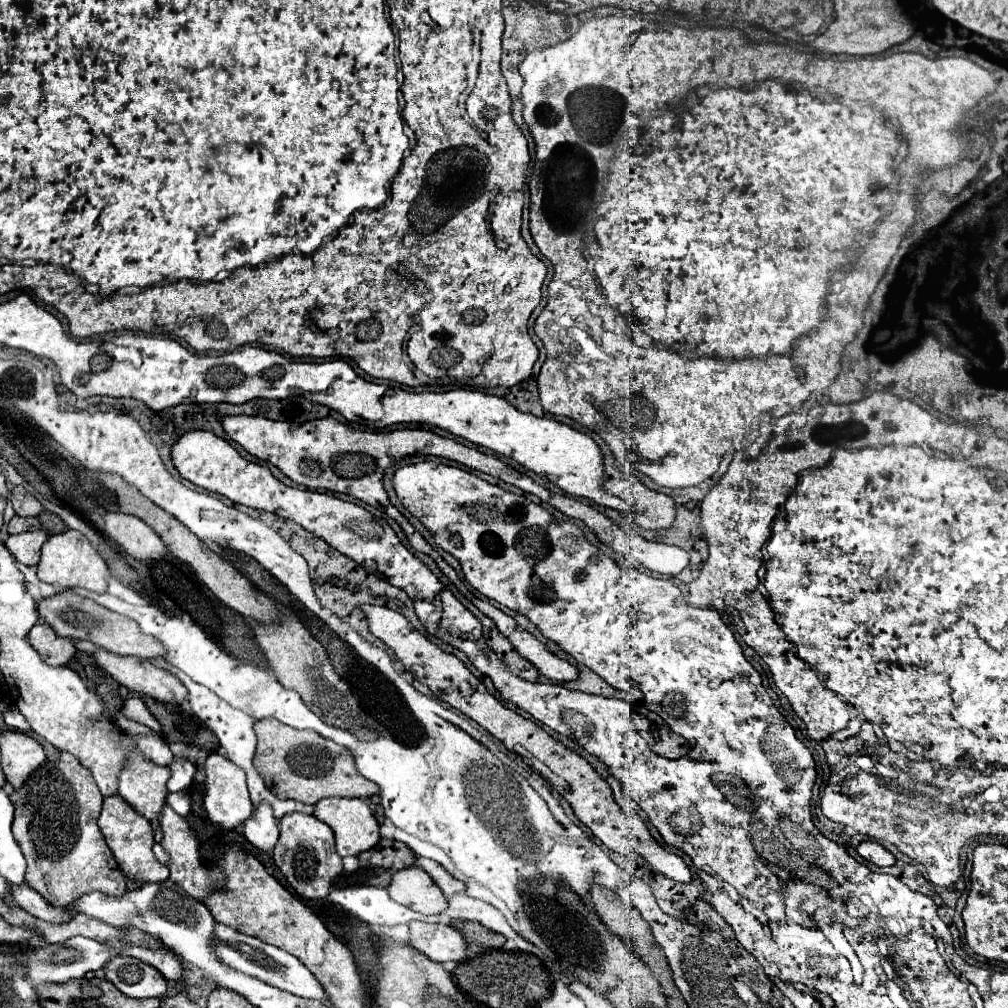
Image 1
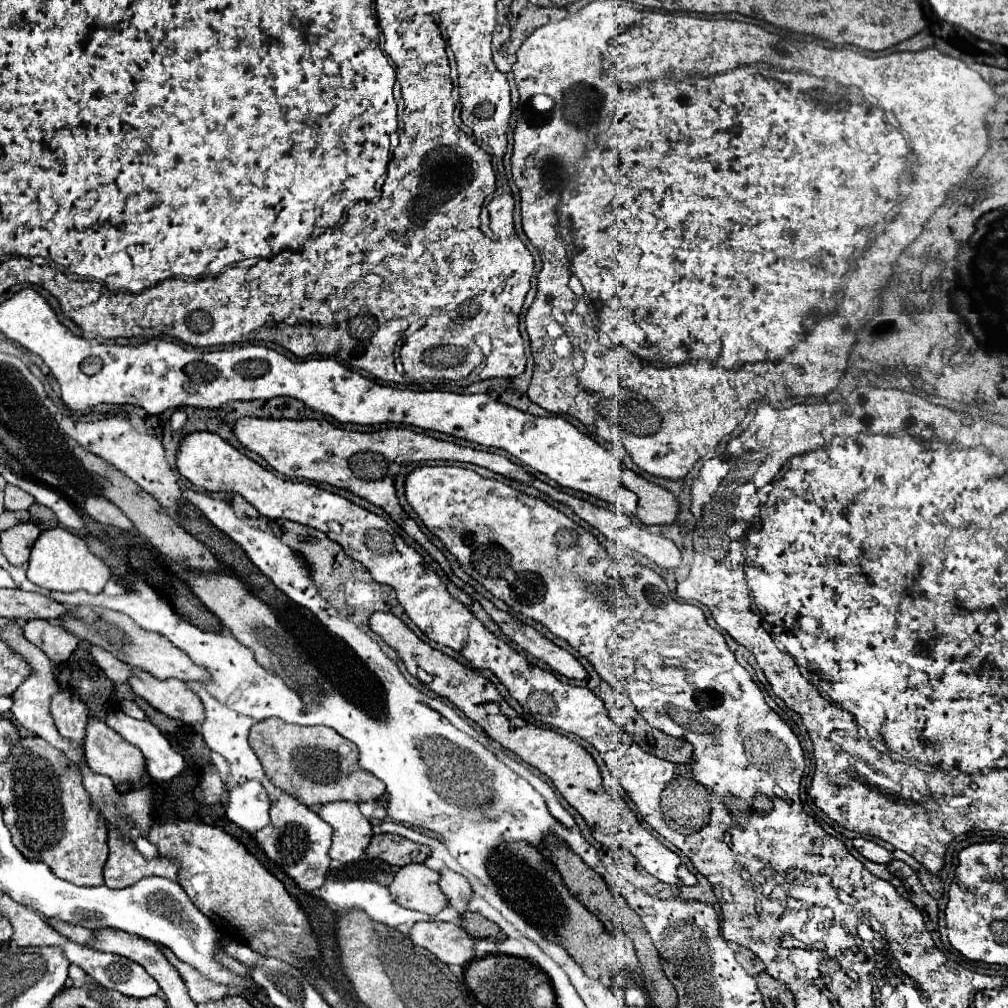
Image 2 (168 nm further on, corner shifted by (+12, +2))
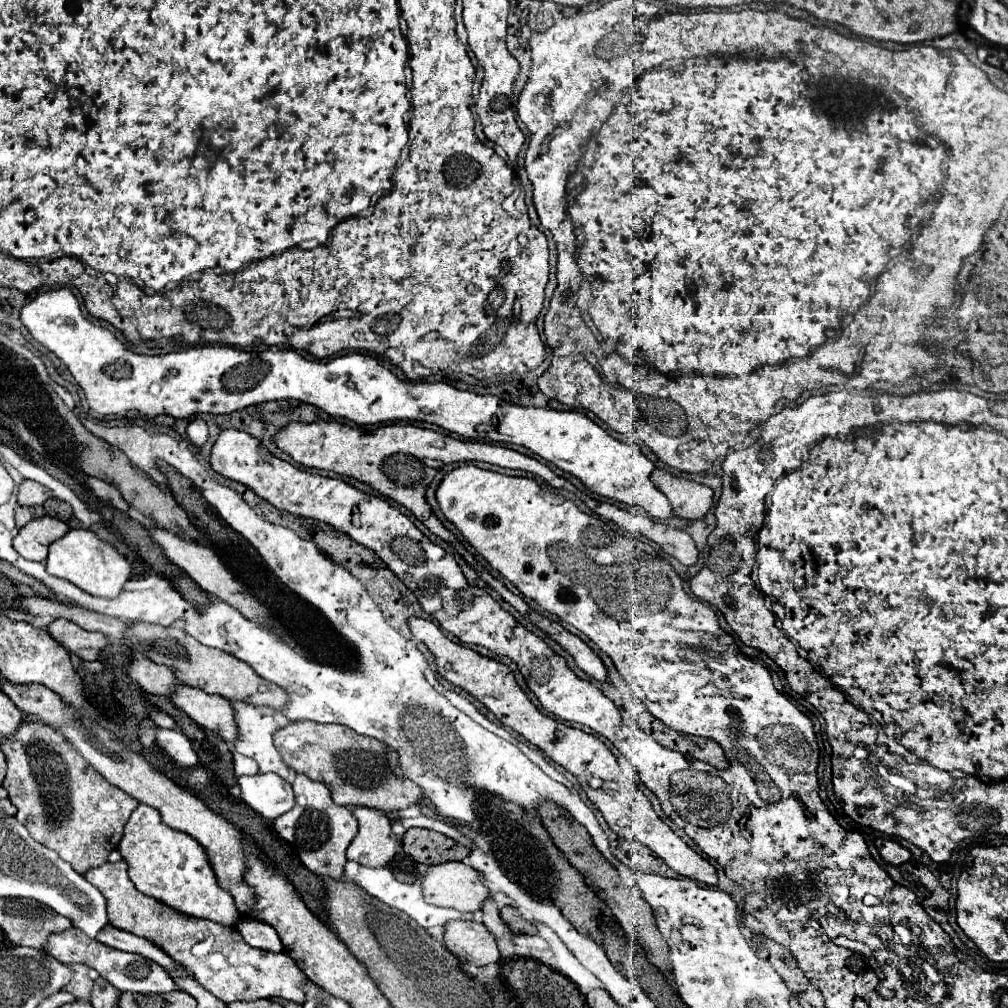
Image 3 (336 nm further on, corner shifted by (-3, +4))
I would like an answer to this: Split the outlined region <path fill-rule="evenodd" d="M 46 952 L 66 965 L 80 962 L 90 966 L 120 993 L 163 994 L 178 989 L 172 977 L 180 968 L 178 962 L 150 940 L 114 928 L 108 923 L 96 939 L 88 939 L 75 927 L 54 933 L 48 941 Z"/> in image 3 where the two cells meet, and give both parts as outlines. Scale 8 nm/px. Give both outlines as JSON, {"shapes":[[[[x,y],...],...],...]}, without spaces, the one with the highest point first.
{"shapes":[[[[107,923],[107,925],[101,929],[98,936],[96,936],[96,940],[107,946],[116,948],[116,950],[140,954],[143,958],[147,958],[152,962],[156,962],[159,966],[162,966],[169,975],[177,974],[180,968],[178,962],[175,962],[169,954],[163,952],[159,946],[150,942],[150,940],[135,936],[135,934],[131,934],[131,932],[114,928],[111,924]]],[[[71,927],[68,930],[54,933],[48,941],[46,952],[51,954],[55,960],[63,964],[80,962],[97,970],[102,979],[107,980],[117,990],[137,994],[163,994],[178,989],[172,975],[140,954],[123,952],[107,946],[96,939],[88,939],[78,928]]]]}

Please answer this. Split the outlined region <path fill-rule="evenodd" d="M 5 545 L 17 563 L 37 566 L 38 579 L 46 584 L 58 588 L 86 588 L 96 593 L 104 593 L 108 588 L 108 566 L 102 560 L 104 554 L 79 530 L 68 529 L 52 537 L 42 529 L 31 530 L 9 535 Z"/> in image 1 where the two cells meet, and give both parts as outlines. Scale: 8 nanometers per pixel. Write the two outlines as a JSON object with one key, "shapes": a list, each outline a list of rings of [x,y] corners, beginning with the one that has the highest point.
{"shapes":[[[[31,530],[20,534],[9,535],[5,540],[6,548],[17,563],[26,566],[37,566],[41,560],[41,549],[49,538],[44,530]]],[[[68,529],[49,537],[41,549],[41,560],[38,563],[38,579],[58,588],[86,588],[96,593],[106,592],[108,588],[108,566],[102,560],[104,554],[89,542],[79,530]]]]}

